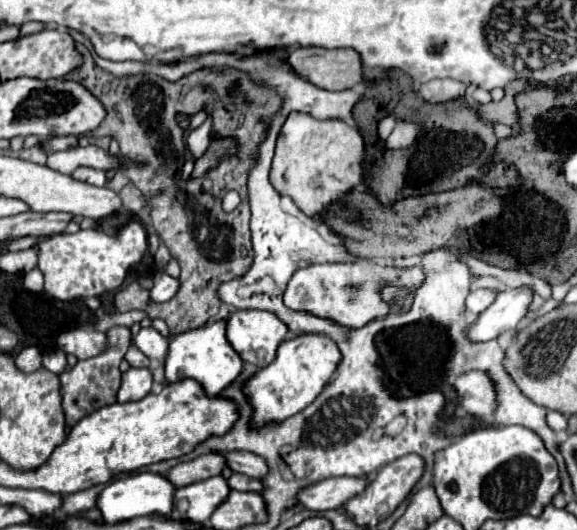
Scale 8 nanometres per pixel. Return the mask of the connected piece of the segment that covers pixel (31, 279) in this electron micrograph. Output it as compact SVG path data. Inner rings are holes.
M31 270L25 274L23 278L23 286L29 290L29 292L41 292L43 290L43 276L39 270Z

